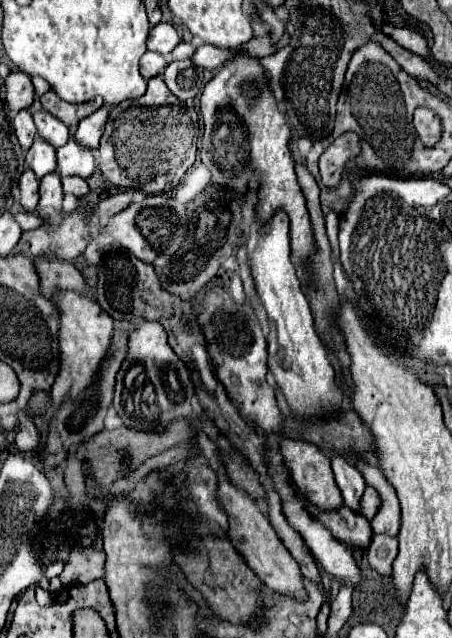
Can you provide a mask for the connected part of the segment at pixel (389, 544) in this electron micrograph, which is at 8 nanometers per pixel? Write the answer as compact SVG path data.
M373 534L369 544L369 564L379 572L389 576L391 574L391 562L397 556L397 538L387 534Z

